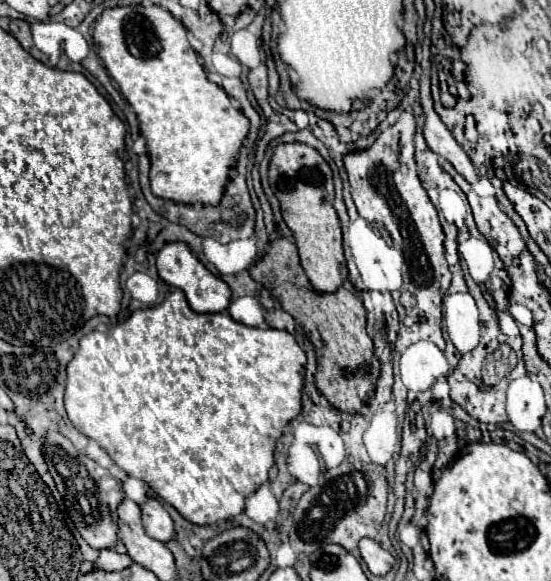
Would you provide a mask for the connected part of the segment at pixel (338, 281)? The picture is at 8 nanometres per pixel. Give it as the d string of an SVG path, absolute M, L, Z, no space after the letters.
M294 142L280 144L270 162L270 186L280 200L282 216L294 232L302 268L318 292L336 292L348 280L348 268L342 250L342 224L334 210L332 168L318 150Z

